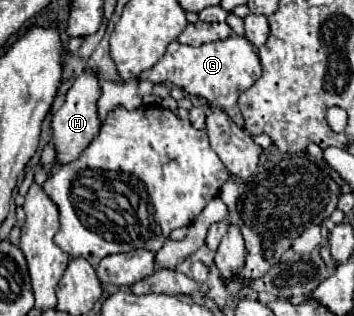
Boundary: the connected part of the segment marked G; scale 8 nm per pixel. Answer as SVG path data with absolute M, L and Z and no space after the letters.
M228 37L224 41L204 43L200 47L182 45L178 41L172 41L164 53L164 57L148 71L140 75L140 79L146 79L150 83L172 83L186 93L194 97L202 97L208 101L210 107L222 109L228 113L228 117L236 119L240 127L244 127L244 119L238 109L238 95L254 85L254 81L262 75L260 59L254 53L252 43L246 37Z

